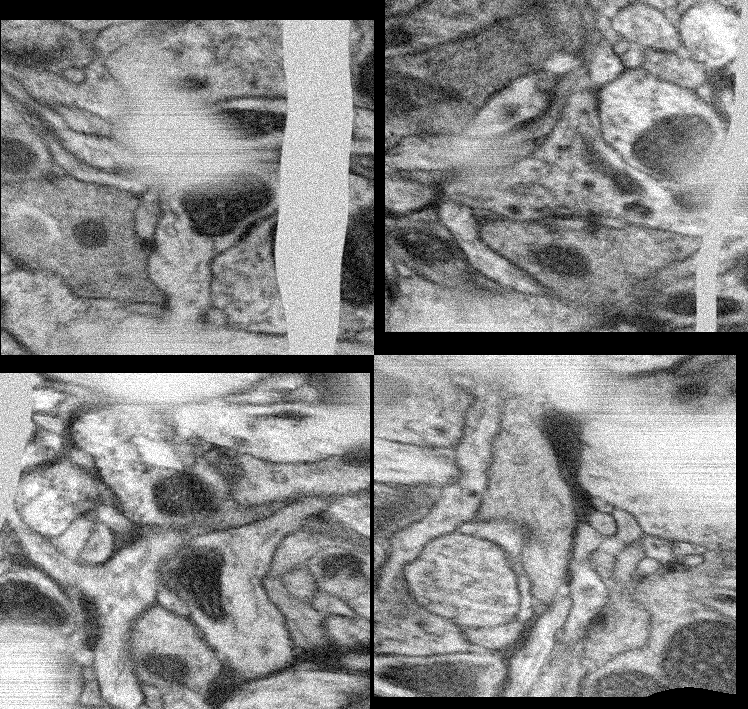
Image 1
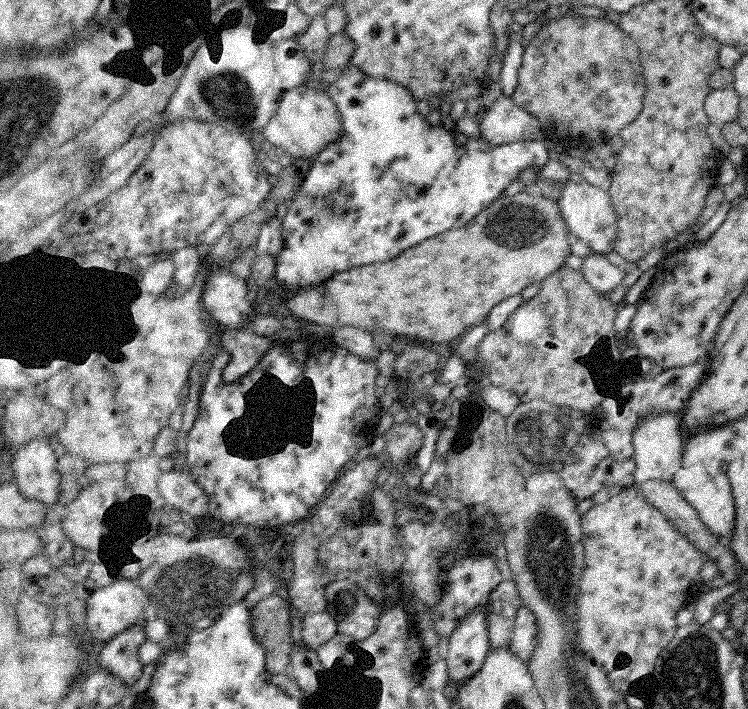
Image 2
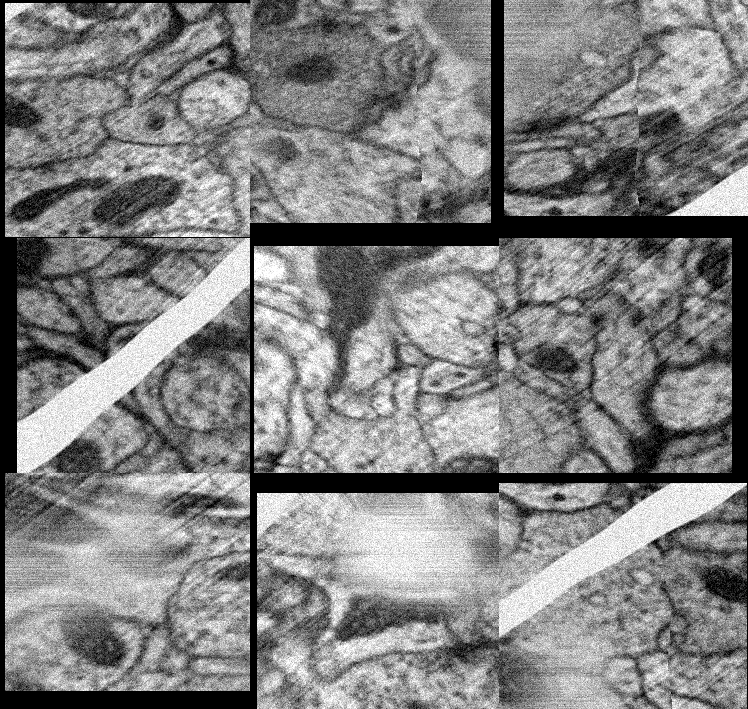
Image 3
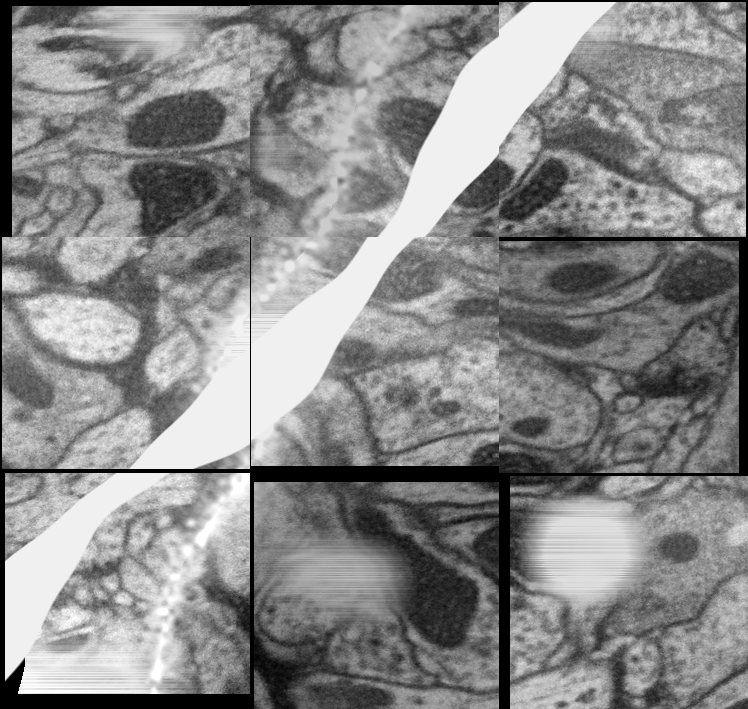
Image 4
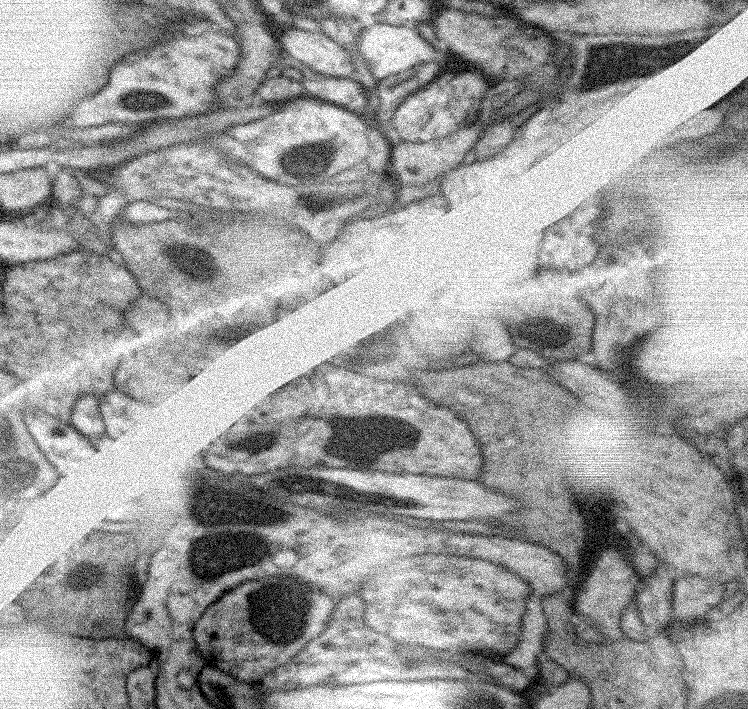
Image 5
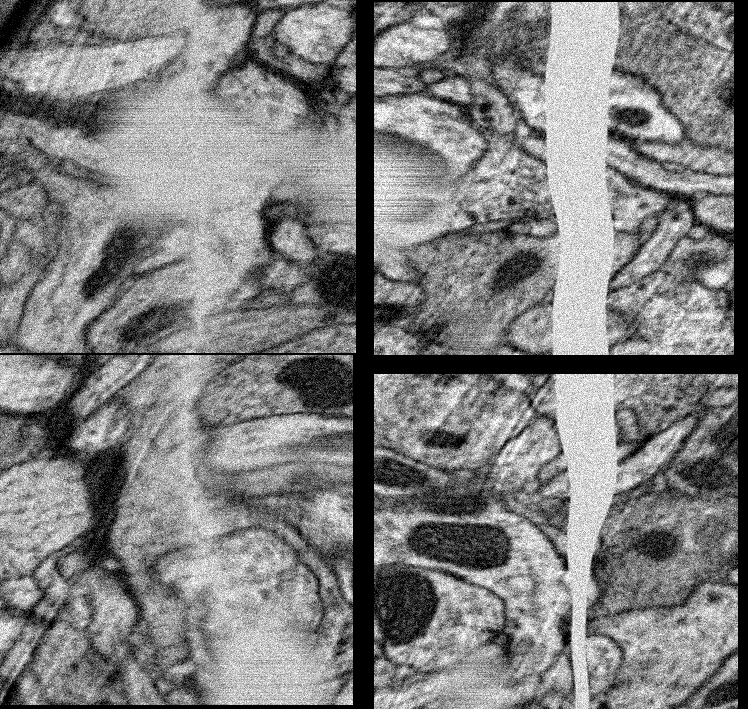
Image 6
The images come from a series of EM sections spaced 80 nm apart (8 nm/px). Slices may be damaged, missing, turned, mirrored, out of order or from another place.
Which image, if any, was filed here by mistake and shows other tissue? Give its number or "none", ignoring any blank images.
2

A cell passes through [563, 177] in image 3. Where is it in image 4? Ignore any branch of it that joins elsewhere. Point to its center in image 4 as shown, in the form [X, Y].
[741, 217]

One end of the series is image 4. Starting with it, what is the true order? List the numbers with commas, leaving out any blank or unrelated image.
4, 1, 6, 5, 3

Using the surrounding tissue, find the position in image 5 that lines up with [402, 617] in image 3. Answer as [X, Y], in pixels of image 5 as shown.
[648, 65]

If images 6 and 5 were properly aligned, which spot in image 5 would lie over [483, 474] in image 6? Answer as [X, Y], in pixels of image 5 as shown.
[203, 479]

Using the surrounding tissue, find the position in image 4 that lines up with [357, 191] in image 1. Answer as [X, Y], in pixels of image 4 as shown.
[446, 541]

